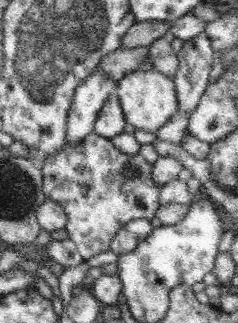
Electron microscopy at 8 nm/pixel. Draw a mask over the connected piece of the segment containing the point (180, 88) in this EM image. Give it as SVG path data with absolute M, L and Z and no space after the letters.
M201 33L183 41L177 57L179 67L173 81L178 99L178 113L191 113L209 85L214 51L210 37Z

